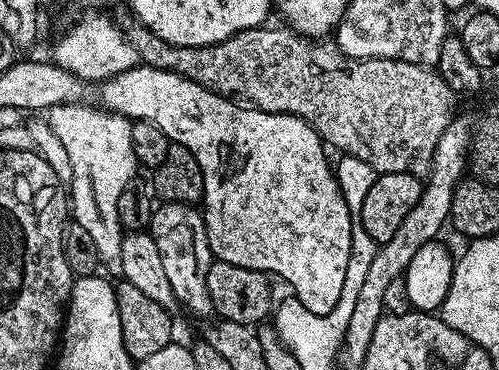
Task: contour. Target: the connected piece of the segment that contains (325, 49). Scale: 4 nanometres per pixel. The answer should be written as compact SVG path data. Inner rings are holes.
M140 24L128 27L127 37L144 65L174 70L179 76L238 106L301 118L315 128L326 147L333 149L334 146L342 155L371 164L378 174L410 174L419 179L428 175L433 168L439 136L443 136L455 117L453 89L441 79L436 69L394 58L348 58L337 47L336 41L310 40L288 28L265 29L244 30L234 38L210 46L172 46Z

